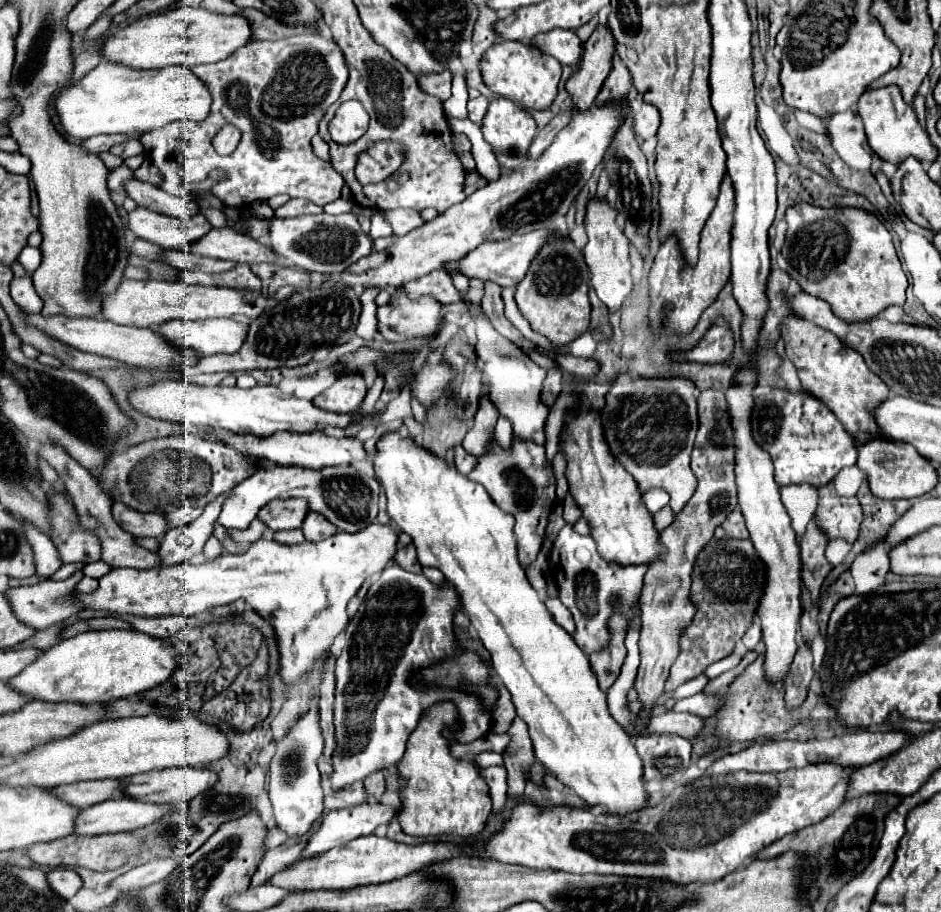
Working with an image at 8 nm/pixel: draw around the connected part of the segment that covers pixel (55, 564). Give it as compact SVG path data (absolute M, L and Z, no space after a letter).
M23 521L23 523L27 525L27 537L29 537L33 551L35 551L37 575L51 577L63 565L57 547L53 545L53 541L47 535L43 535L41 531L35 531L35 527L31 527L27 521Z

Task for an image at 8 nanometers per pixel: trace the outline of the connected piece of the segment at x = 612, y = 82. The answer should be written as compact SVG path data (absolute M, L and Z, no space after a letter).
M615 53L613 55L613 67L611 67L611 73L609 77L605 79L599 95L597 95L597 101L603 103L607 99L613 99L613 97L619 97L619 95L627 95L627 91L633 91L633 81L631 81L631 73L629 69L623 65L623 61L619 59L619 55Z

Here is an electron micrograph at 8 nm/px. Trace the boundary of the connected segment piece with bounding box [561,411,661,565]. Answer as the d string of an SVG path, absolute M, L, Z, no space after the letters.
M589 411L579 417L567 417L567 429L563 431L563 453L567 457L567 481L569 481L569 491L575 499L575 503L581 507L583 517L591 523L593 539L597 541L599 553L609 559L617 561L621 565L637 565L645 563L651 565L661 555L661 547L657 545L657 531L653 527L651 513L645 509L641 503L641 493L635 483L635 479L621 467L621 463L609 453L609 447L603 439L603 427L599 419L599 411Z

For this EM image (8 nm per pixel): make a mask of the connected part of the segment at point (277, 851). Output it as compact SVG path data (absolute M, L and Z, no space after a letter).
M325 813L313 823L311 831L307 831L305 835L291 837L291 839L287 839L287 843L275 847L275 849L271 849L271 851L267 851L265 857L263 857L263 863L259 865L257 873L255 873L253 879L251 879L251 887L263 885L271 875L275 875L277 871L281 871L285 865L293 863L295 859L299 859L301 853L303 853L305 847L307 847L307 841L309 841L311 835L317 831L317 827L323 823L323 819L325 819Z

